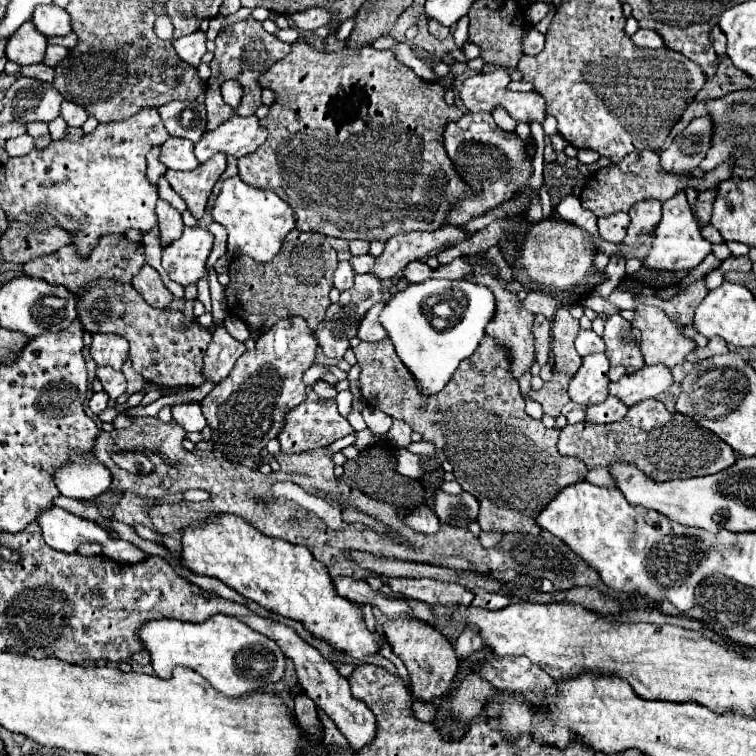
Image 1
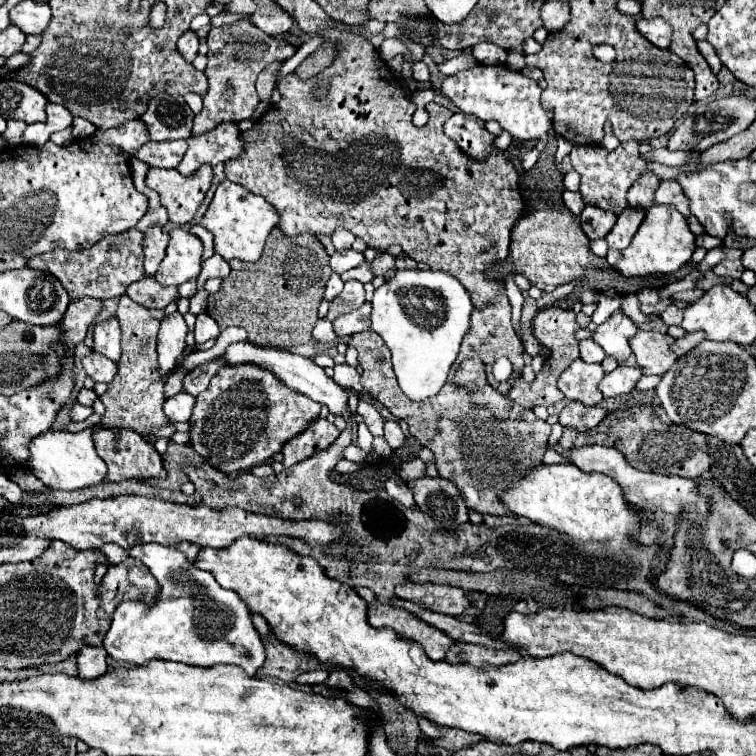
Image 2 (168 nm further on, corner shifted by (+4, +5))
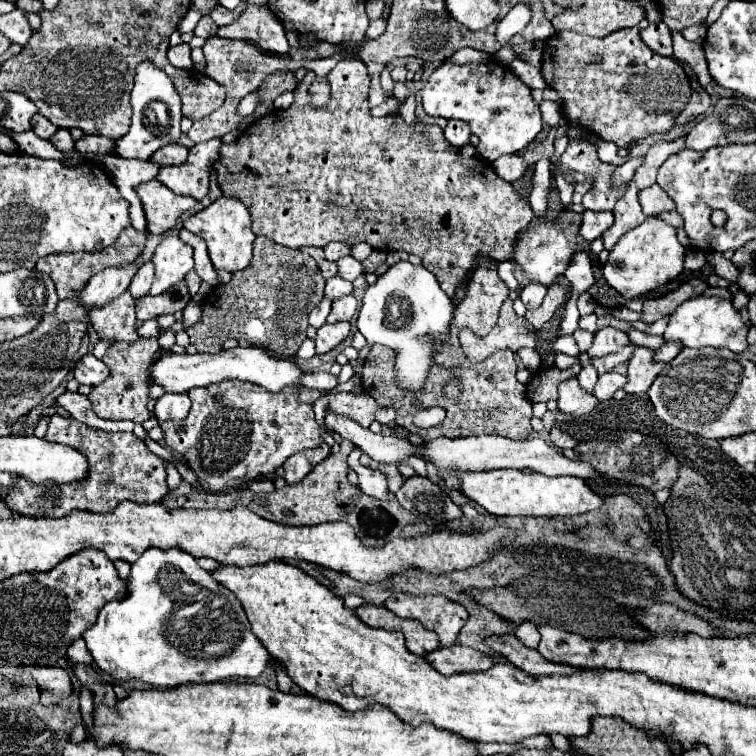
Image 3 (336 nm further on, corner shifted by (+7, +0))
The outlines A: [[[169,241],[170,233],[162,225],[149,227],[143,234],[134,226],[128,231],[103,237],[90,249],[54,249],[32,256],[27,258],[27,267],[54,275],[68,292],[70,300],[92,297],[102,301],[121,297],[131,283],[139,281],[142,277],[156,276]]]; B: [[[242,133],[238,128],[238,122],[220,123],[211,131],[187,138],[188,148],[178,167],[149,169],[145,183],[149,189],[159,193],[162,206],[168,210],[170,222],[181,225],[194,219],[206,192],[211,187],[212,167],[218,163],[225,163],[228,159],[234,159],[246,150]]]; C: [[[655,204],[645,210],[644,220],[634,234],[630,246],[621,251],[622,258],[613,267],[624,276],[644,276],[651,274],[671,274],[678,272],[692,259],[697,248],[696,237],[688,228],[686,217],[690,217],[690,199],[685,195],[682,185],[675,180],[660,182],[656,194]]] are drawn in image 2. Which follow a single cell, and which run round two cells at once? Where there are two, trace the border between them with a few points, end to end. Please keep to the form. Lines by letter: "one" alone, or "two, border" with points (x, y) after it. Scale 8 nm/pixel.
A: two, border (143, 234), (142, 252), (145, 275)
B: two, border (212, 166), (204, 162), (190, 174), (182, 174), (174, 168)
C: two, border (655, 204), (670, 203), (685, 217)

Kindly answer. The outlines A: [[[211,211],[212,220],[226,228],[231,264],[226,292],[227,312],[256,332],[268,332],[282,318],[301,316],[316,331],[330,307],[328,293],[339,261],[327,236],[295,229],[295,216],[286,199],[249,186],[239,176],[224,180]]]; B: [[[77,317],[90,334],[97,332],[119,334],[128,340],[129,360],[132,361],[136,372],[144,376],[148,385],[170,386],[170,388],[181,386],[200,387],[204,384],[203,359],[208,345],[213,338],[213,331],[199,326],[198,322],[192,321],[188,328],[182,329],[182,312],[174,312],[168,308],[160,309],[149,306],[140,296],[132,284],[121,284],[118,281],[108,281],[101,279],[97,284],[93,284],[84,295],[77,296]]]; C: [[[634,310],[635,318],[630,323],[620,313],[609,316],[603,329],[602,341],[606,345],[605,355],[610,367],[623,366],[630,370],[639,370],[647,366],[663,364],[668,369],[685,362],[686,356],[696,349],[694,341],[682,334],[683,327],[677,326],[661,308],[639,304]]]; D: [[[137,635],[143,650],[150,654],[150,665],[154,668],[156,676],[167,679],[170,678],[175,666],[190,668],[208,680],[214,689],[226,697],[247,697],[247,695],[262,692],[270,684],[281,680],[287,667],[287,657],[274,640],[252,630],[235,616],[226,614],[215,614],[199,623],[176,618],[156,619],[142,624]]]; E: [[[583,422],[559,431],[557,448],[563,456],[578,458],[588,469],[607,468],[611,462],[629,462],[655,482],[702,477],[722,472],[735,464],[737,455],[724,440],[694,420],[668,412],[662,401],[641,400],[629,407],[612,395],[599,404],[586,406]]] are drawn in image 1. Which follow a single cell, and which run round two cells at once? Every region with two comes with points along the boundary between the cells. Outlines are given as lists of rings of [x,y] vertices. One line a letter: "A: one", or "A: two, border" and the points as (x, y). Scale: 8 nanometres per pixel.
A: two, border (295, 229), (283, 238), (279, 251), (267, 261), (260, 262), (245, 254), (231, 257)
B: one
C: two, border (631, 324), (639, 331), (638, 347), (644, 364)
D: one
E: two, border (629, 407), (618, 421), (611, 421), (609, 423), (583, 421)

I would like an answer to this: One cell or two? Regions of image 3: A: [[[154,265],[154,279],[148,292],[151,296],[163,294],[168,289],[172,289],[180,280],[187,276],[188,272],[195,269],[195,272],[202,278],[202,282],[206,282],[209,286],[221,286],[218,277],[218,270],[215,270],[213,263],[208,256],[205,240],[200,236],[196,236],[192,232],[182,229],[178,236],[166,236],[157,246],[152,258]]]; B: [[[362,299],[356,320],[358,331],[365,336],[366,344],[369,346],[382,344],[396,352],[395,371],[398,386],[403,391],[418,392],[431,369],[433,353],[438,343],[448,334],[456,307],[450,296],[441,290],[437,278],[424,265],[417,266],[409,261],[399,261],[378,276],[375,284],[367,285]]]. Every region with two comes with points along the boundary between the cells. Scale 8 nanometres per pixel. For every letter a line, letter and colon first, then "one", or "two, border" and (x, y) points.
A: two, border (177, 237), (192, 249), (194, 268)
B: one

